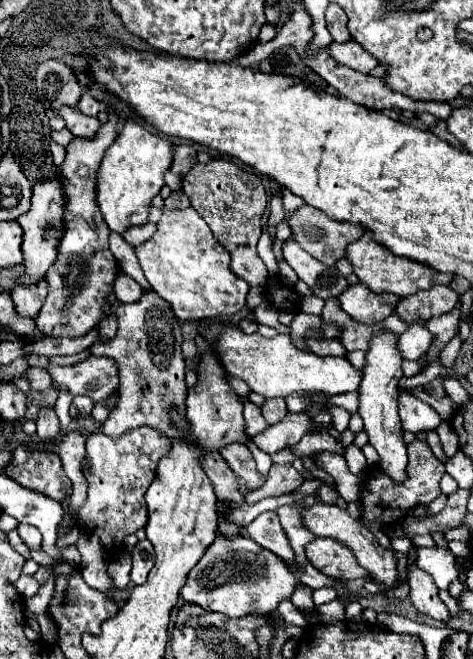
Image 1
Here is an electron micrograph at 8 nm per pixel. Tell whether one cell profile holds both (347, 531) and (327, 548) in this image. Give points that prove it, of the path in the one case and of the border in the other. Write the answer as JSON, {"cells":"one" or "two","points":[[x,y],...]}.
{"cells":"two","points":[[317,536],[331,537],[345,543],[354,552],[358,563],[365,567],[366,571],[369,571],[369,577]]}

